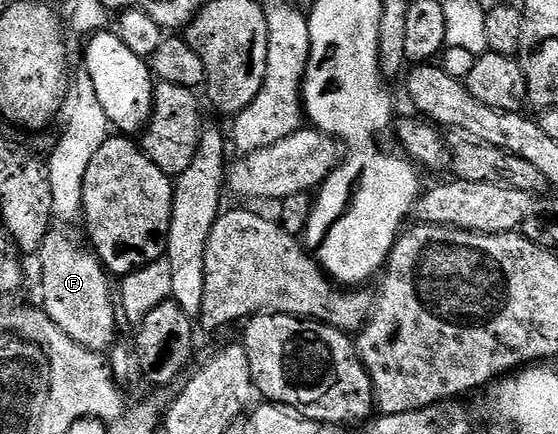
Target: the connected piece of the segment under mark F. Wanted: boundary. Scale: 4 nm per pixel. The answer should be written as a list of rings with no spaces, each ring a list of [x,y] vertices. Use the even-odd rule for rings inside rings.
[[[56,224],[48,231],[38,251],[40,290],[44,293],[42,309],[78,344],[97,352],[108,352],[118,342],[118,306],[114,301],[114,286],[108,283],[110,275],[104,263],[91,249],[83,250],[83,246],[86,246],[85,239],[72,224]]]

